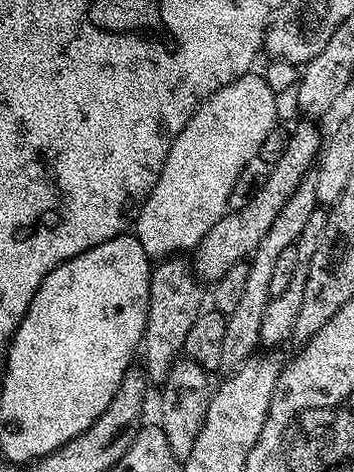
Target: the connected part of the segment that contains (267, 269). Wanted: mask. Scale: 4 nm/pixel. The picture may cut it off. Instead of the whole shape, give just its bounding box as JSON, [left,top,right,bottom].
[222,172,318,372]

